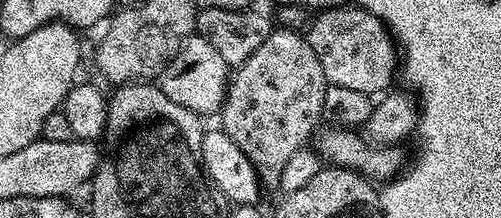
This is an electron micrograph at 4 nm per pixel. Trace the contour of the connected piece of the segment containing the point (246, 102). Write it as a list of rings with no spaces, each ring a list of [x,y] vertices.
[[[280,27],[274,28],[251,56],[232,70],[229,90],[219,110],[219,125],[235,139],[239,151],[251,159],[266,190],[277,189],[287,159],[303,148],[305,136],[314,132],[317,120],[322,120],[326,84],[323,67],[319,67],[308,40],[300,32]]]

